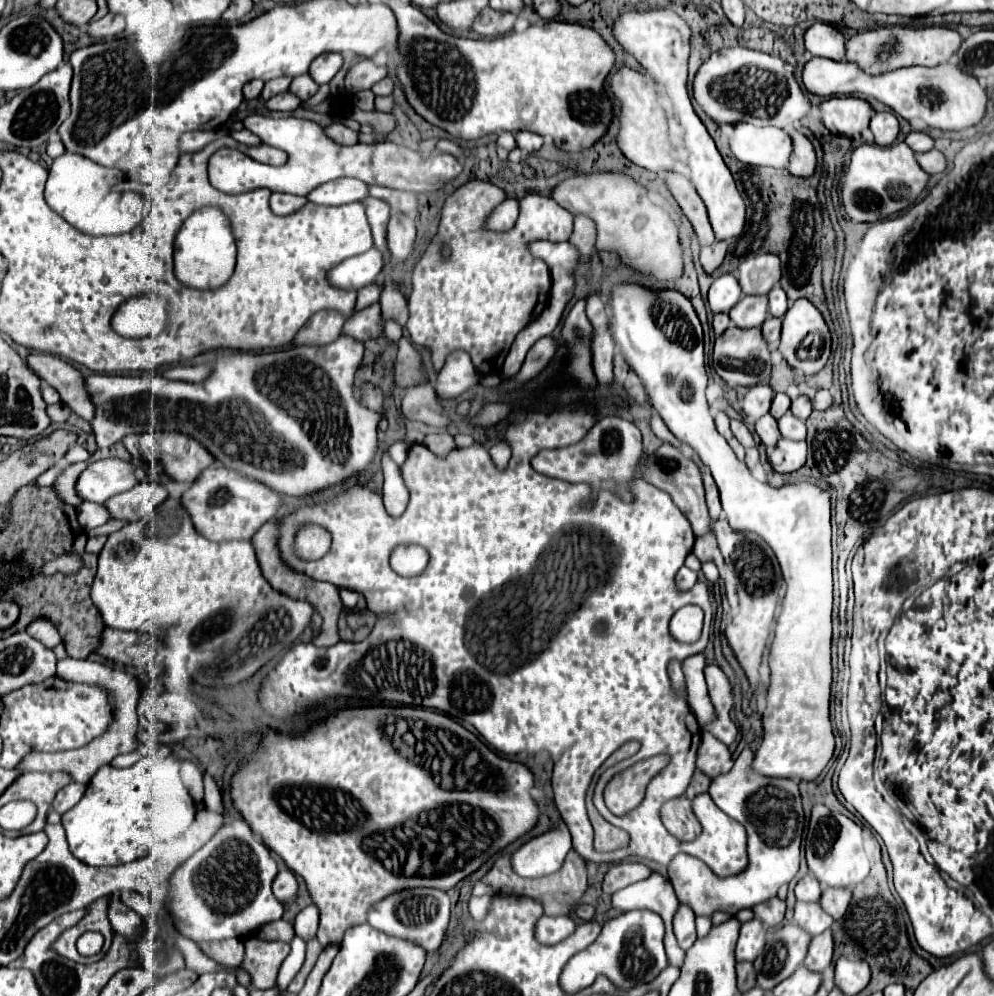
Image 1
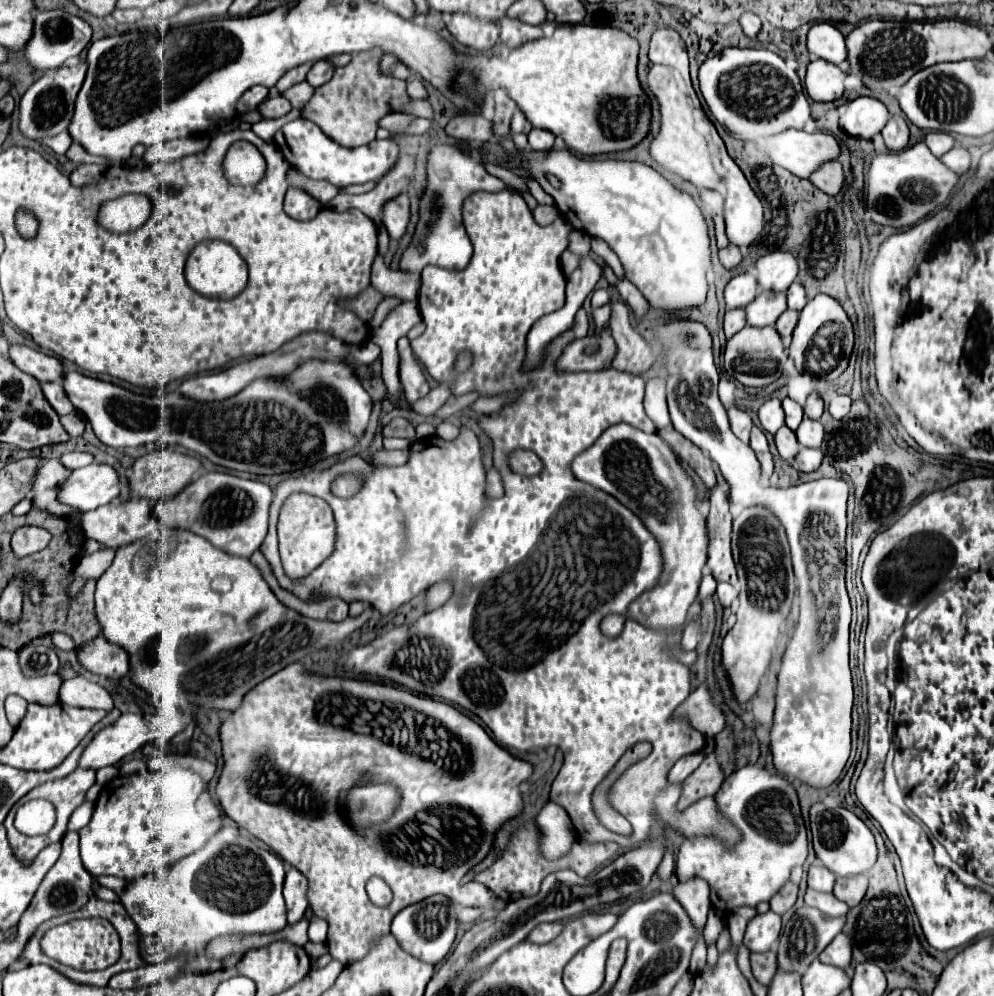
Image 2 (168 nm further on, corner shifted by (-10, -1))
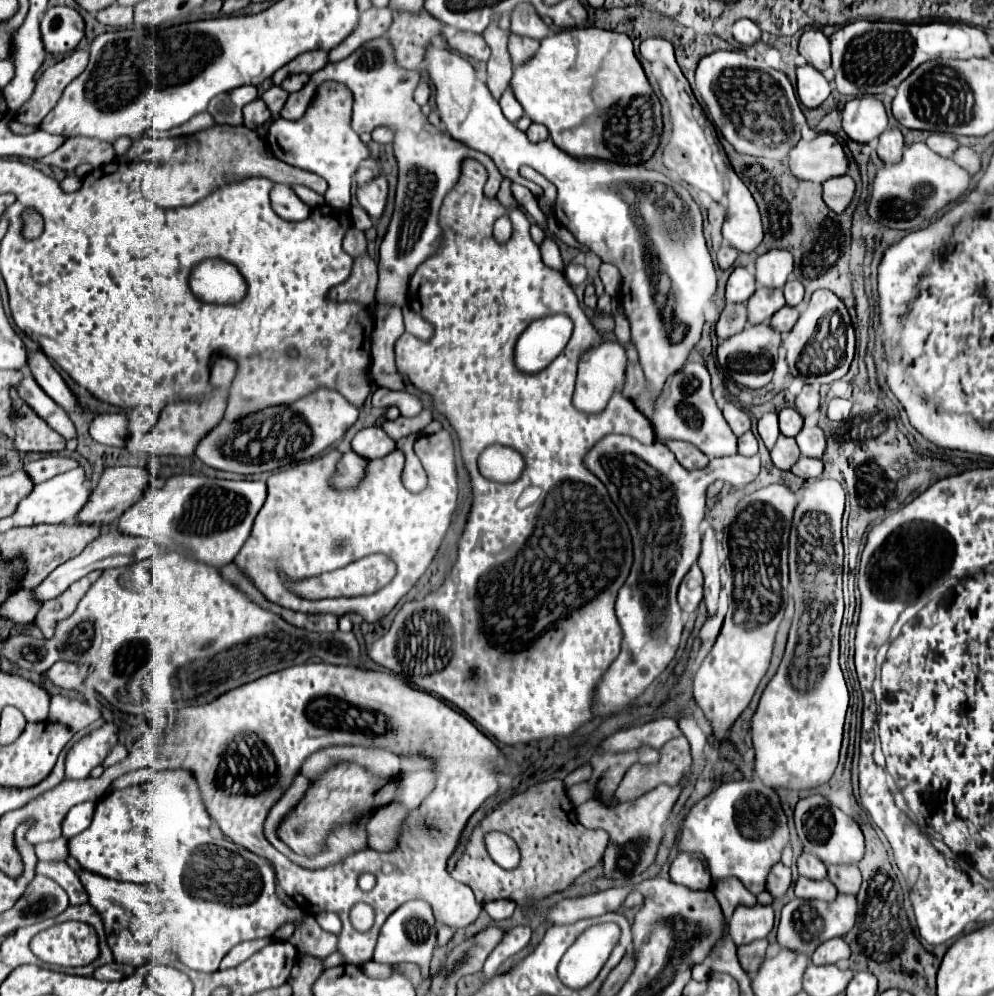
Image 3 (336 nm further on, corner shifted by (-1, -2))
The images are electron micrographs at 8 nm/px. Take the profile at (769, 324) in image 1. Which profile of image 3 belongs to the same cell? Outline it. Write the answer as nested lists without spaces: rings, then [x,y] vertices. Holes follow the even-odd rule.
[[[784,305],[780,311],[776,311],[776,313],[772,315],[770,327],[776,329],[776,331],[780,331],[780,333],[788,333],[788,331],[794,327],[794,323],[798,321],[798,315],[800,315],[800,313],[798,313],[796,307]]]

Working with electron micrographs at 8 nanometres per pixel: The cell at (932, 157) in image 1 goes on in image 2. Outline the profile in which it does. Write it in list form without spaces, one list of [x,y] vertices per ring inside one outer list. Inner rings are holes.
[[[955,146],[945,156],[941,156],[941,162],[947,164],[951,170],[955,170],[959,174],[965,174],[971,168],[971,154],[969,154],[969,150]]]

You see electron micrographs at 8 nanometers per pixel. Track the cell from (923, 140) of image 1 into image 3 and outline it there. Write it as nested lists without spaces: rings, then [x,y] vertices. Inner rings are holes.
[[[932,133],[932,135],[926,139],[926,145],[928,145],[934,153],[938,153],[938,155],[942,155],[942,157],[950,157],[950,155],[954,153],[954,149],[958,147],[958,143],[954,141],[952,135],[942,135],[942,133]]]

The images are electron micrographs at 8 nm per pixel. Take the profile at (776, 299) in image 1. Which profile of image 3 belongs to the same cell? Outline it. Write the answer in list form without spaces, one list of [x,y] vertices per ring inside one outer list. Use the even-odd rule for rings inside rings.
[[[790,277],[784,285],[784,297],[786,297],[786,305],[790,307],[796,307],[802,303],[804,299],[804,289],[802,289],[802,283],[796,281],[794,277]]]

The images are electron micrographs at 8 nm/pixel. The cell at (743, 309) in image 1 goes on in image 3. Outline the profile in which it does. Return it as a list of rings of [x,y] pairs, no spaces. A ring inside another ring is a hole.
[[[760,287],[756,289],[756,293],[746,301],[748,307],[748,323],[756,325],[756,323],[768,323],[770,317],[782,309],[784,303],[784,295],[782,289],[766,289]]]

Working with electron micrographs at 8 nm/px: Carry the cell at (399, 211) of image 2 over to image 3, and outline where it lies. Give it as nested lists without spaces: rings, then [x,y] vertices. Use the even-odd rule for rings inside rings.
[[[378,177],[378,181],[370,181],[370,185],[366,185],[366,189],[358,189],[356,191],[358,203],[366,209],[366,213],[378,221],[386,209],[386,201],[388,201],[388,181],[386,177]]]

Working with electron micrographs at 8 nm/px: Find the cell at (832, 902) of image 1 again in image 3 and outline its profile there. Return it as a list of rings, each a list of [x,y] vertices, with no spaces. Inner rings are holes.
[[[830,865],[828,879],[836,885],[838,893],[844,893],[844,895],[856,895],[862,883],[860,871],[854,865]]]

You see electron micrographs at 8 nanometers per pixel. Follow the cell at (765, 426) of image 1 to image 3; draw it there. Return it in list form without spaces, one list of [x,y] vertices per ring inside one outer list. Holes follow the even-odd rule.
[[[780,435],[778,441],[776,441],[776,445],[774,445],[774,449],[770,451],[770,455],[772,455],[772,461],[774,461],[774,465],[778,469],[788,471],[798,461],[800,449],[798,449],[798,445],[796,445],[796,441],[792,437]]]

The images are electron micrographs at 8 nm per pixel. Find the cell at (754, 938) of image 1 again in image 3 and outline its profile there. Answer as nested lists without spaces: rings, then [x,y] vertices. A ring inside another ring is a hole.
[[[770,905],[736,909],[728,927],[736,945],[748,945],[756,939],[766,939],[774,927],[774,911]]]

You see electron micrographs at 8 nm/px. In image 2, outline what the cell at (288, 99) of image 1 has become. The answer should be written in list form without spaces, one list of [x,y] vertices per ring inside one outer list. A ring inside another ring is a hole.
[[[283,96],[267,98],[267,100],[257,108],[257,112],[259,112],[263,118],[281,118],[281,116],[285,116],[289,110],[291,110],[291,104],[289,104]]]

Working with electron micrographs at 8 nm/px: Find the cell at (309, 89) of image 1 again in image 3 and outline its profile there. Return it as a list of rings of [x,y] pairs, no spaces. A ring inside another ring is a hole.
[[[270,87],[270,89],[262,95],[262,99],[264,99],[266,105],[268,105],[268,109],[272,111],[272,117],[278,117],[278,115],[280,115],[280,111],[282,111],[288,95],[290,95],[290,93],[284,91],[284,89],[280,89],[280,87]]]

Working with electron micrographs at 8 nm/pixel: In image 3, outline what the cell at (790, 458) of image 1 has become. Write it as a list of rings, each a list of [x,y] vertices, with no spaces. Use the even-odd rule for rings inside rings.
[[[800,457],[796,465],[790,469],[798,477],[818,477],[822,473],[822,461],[820,459],[810,459],[810,457]]]

